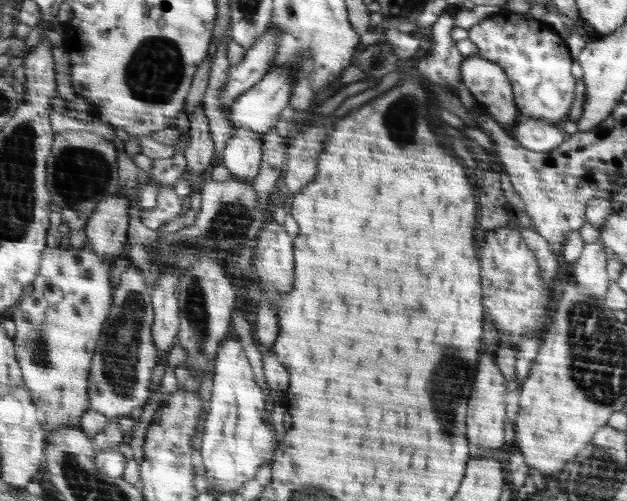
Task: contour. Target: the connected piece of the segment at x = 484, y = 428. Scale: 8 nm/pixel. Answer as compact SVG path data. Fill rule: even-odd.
M484 353L480 357L480 377L476 377L476 389L472 389L472 405L468 405L468 437L472 437L472 459L498 455L508 445L508 413L506 395L508 377L500 369L500 357L496 353Z

